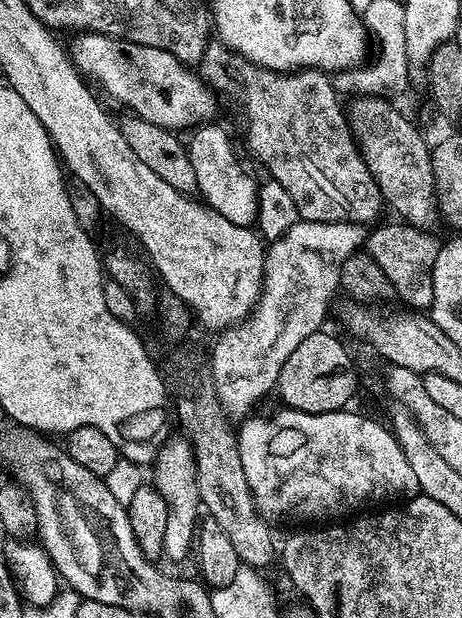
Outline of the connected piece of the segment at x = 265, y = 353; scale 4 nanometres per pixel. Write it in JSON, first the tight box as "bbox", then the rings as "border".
{"bbox":[208,220,367,419],"border":[[[299,220],[284,235],[271,242],[266,249],[265,279],[262,291],[254,310],[243,322],[223,330],[210,353],[208,364],[214,380],[214,390],[222,404],[227,418],[242,419],[251,412],[250,409],[261,397],[266,397],[277,386],[280,367],[292,351],[308,337],[319,332],[323,325],[328,307],[334,293],[341,288],[343,263],[351,254],[357,252],[367,239],[365,226],[349,221],[303,221]]]}

